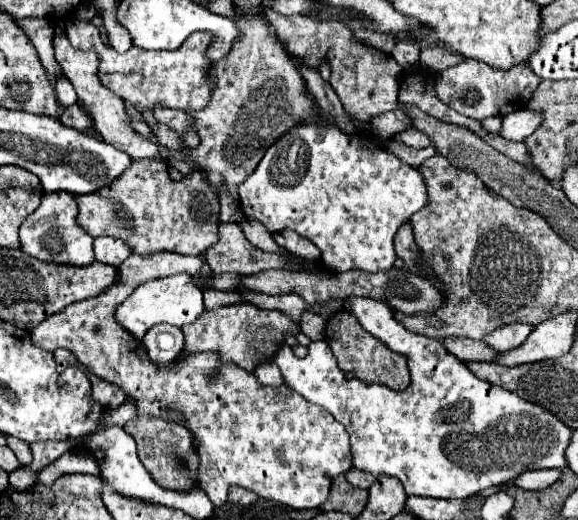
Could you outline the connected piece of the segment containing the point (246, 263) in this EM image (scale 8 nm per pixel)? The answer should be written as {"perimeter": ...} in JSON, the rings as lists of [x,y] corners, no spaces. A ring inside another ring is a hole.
{"perimeter":[[[220,223],[220,241],[210,251],[206,251],[204,257],[214,273],[238,271],[242,275],[252,275],[264,269],[298,269],[284,257],[260,251],[250,245],[238,223]]]}

